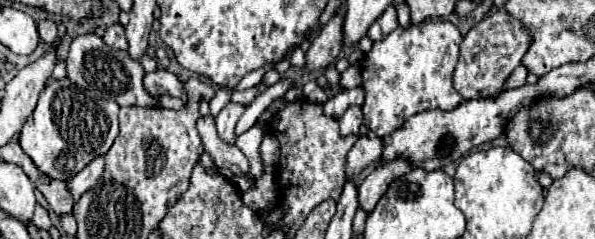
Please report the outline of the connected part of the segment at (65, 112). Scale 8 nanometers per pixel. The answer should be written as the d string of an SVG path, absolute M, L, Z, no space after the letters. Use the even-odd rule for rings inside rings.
M70 79L52 81L40 93L32 117L20 131L20 145L32 157L36 167L52 179L68 181L82 171L94 157L104 155L118 135L118 105L114 101L90 97ZM64 153L64 159L60 155Z

